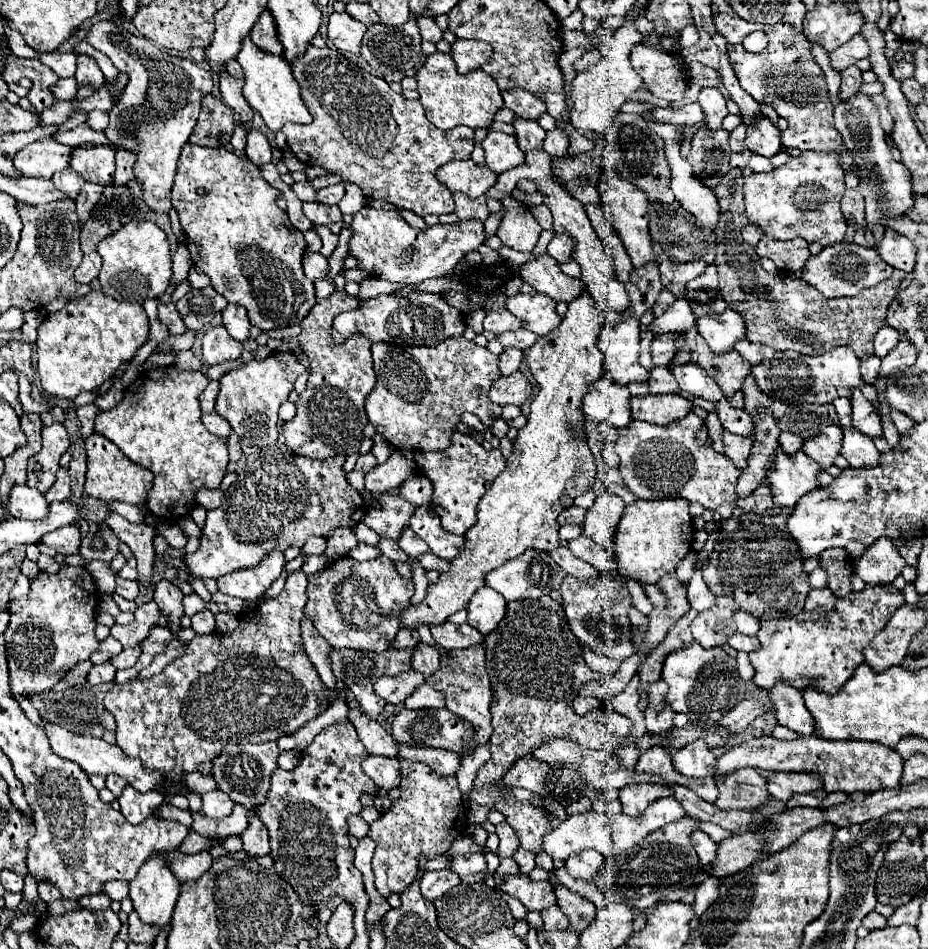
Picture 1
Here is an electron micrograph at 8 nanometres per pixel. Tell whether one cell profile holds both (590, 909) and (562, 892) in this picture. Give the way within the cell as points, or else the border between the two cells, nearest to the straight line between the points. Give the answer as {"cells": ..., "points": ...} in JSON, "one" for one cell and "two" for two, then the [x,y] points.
{"cells":"one","points":[[576,903]]}

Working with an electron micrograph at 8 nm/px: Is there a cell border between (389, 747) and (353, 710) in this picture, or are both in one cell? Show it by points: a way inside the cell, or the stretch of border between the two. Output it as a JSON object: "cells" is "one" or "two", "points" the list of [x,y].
{"cells":"one","points":[[383,744]]}

